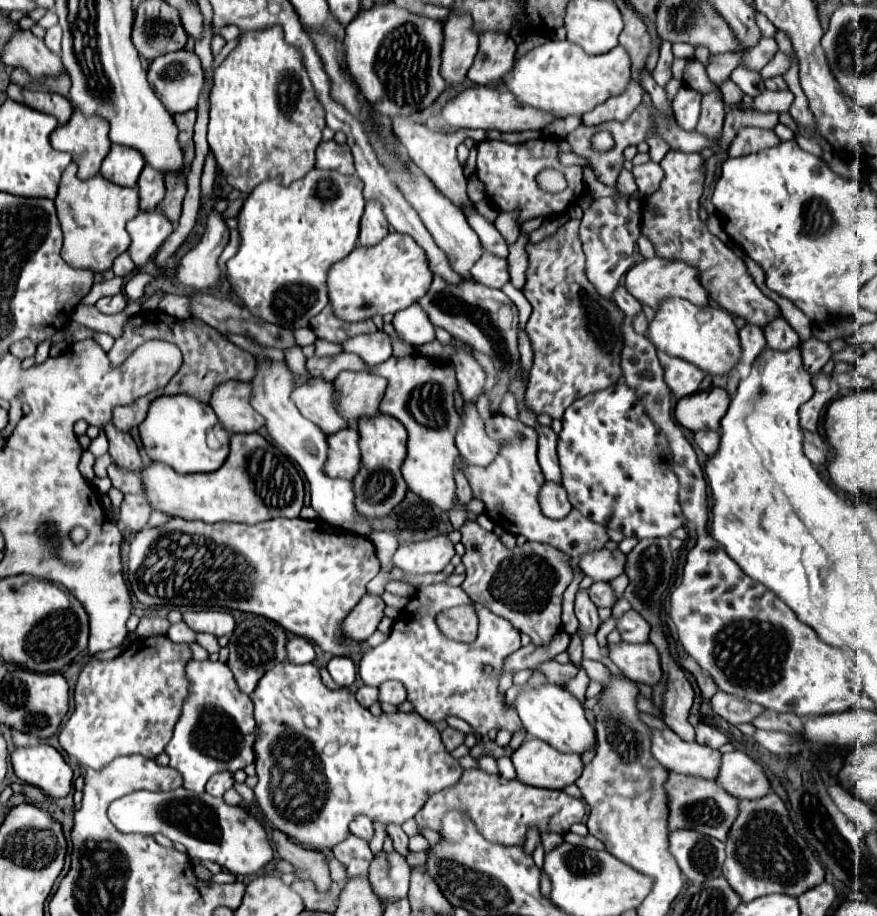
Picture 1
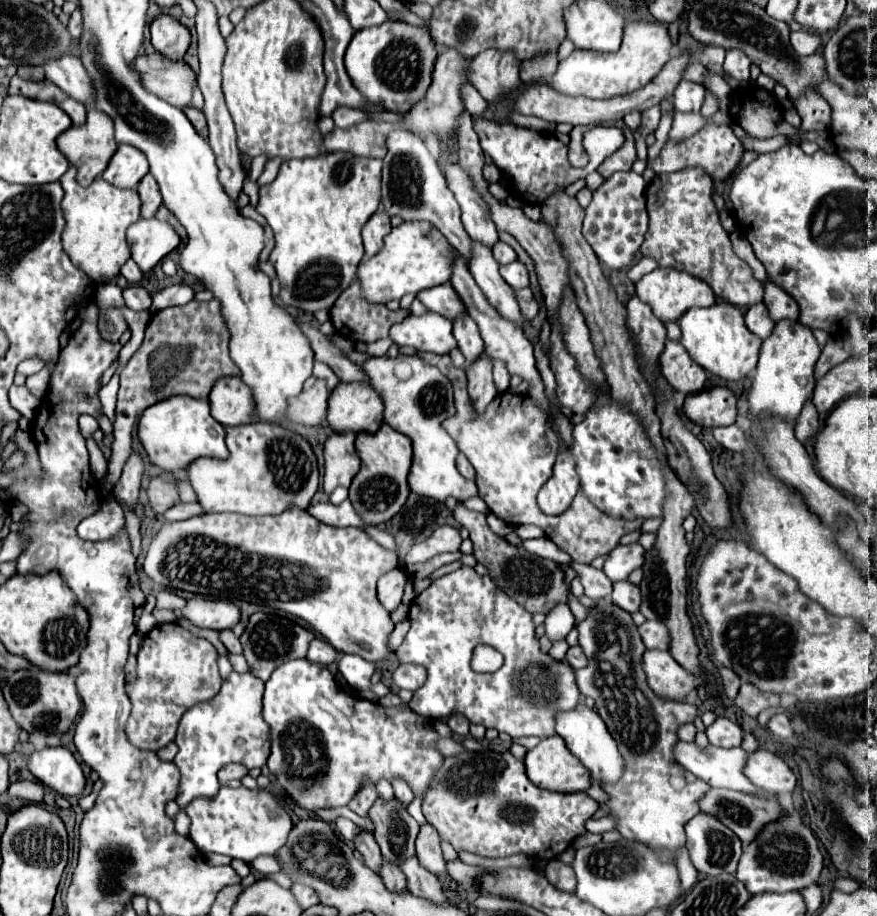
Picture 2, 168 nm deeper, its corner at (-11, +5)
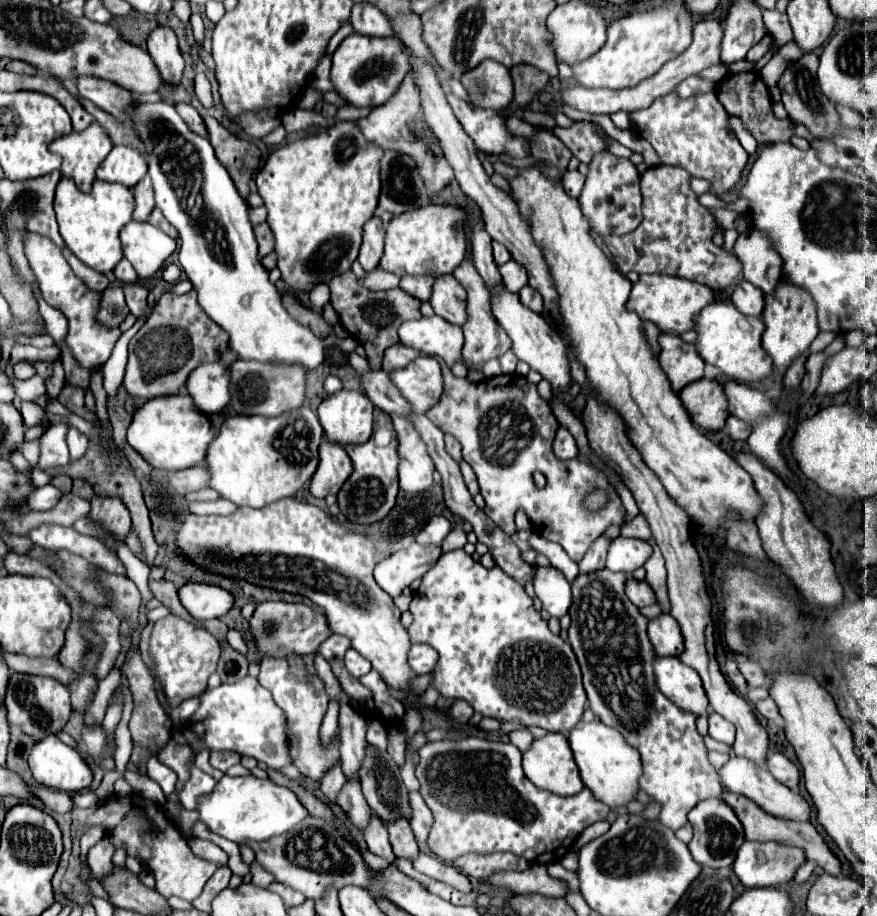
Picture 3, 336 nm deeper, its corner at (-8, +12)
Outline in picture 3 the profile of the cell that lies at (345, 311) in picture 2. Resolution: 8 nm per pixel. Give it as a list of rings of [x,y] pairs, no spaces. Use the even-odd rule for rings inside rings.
[[[351,270],[331,280],[329,288],[331,288],[331,306],[339,314],[339,320],[343,328],[349,332],[349,336],[355,338],[365,348],[371,368],[381,368],[381,358],[383,358],[385,348],[399,342],[399,336],[397,336],[399,324],[421,316],[419,312],[421,302],[409,296],[407,292],[403,292],[401,288],[393,288],[385,292],[371,292],[359,284],[359,278]]]

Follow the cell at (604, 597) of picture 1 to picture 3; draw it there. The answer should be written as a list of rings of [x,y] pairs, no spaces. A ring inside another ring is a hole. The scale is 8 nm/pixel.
[[[627,576],[627,580],[625,580],[625,592],[627,592],[627,598],[629,598],[637,608],[651,606],[651,604],[657,602],[651,586],[649,586],[647,582],[635,580],[633,576]]]

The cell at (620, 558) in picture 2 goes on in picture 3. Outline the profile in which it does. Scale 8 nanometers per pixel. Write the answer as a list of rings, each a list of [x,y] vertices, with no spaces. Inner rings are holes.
[[[619,536],[609,546],[607,568],[611,572],[631,574],[635,568],[643,566],[649,556],[651,556],[651,546],[645,540]]]

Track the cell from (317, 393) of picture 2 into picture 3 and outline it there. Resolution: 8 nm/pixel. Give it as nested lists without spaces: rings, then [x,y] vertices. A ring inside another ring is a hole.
[[[237,360],[231,366],[231,406],[237,414],[279,416],[291,408],[303,406],[307,400],[307,372],[303,368],[287,368],[259,362]]]

